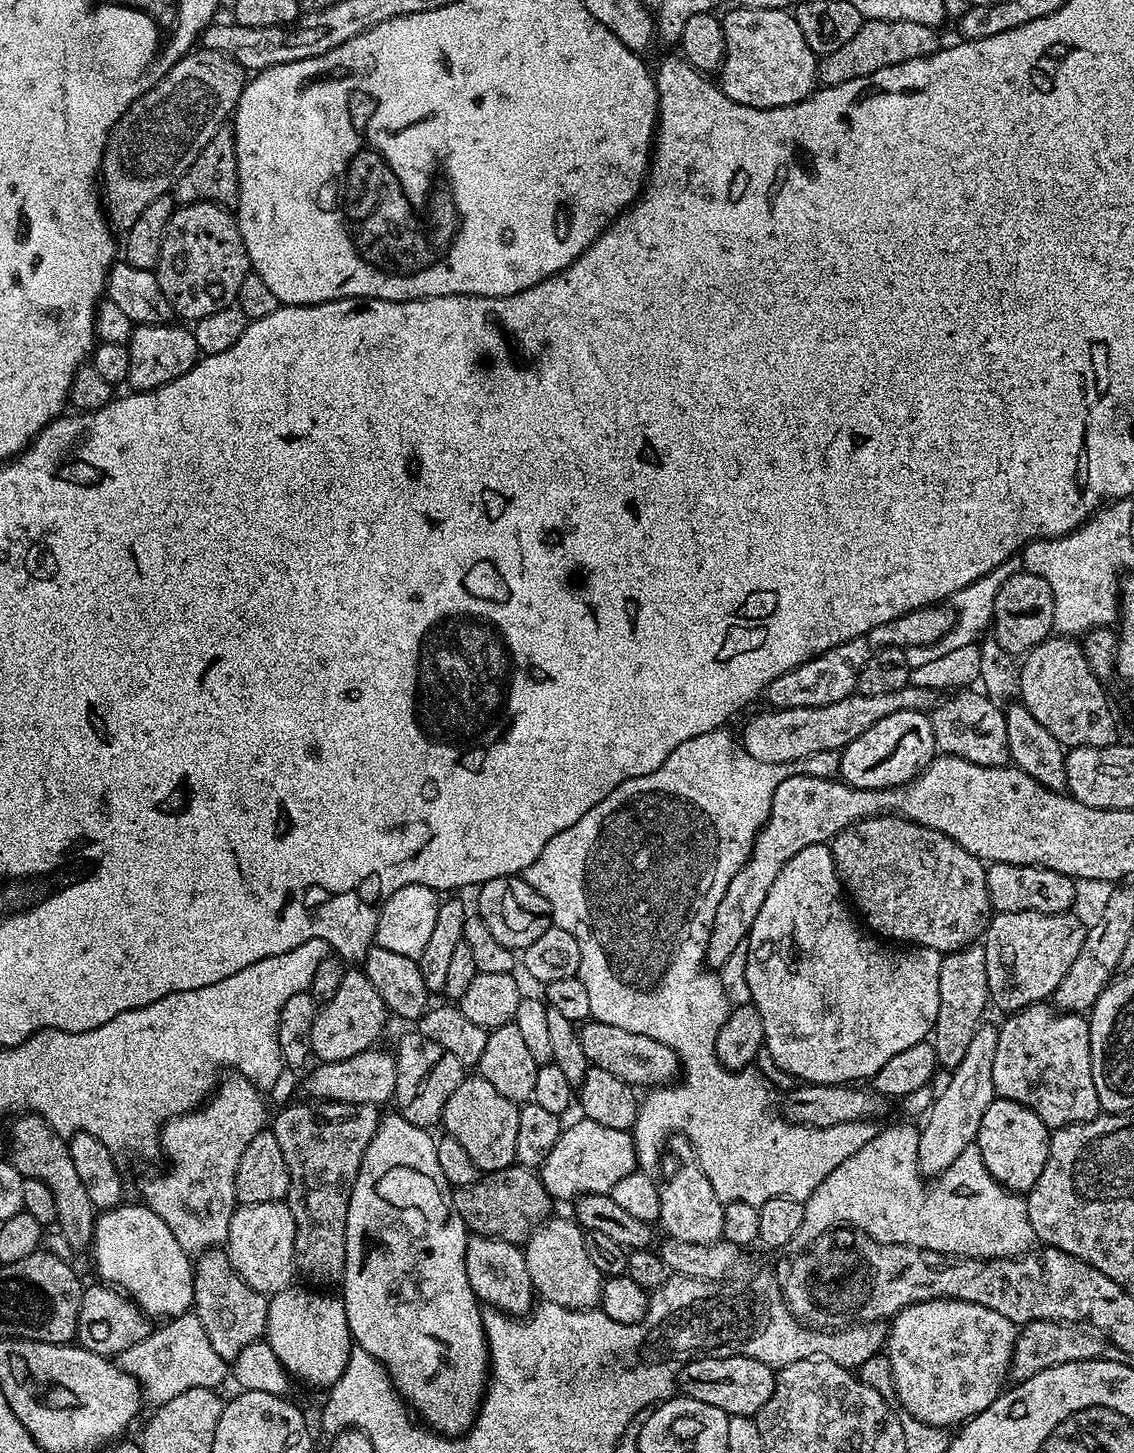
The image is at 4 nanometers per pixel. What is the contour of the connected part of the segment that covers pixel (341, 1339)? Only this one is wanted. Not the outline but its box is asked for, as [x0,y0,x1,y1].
[266,1286,354,1390]

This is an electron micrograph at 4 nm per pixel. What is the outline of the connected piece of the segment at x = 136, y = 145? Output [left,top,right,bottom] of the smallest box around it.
[100,47,246,230]

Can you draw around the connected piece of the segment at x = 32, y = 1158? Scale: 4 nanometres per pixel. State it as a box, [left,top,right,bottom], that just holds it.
[10,1113,97,1251]

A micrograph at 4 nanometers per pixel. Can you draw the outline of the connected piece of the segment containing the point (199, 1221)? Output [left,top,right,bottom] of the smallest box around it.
[140,1074,270,1254]

